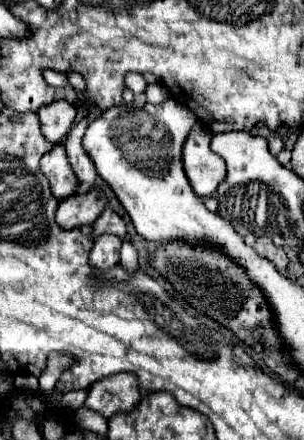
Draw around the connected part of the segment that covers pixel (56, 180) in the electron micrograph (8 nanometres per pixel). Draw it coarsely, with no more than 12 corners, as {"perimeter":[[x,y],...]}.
{"perimeter":[[63,146],[41,158],[39,170],[51,194],[65,200],[75,194],[75,174]]}

